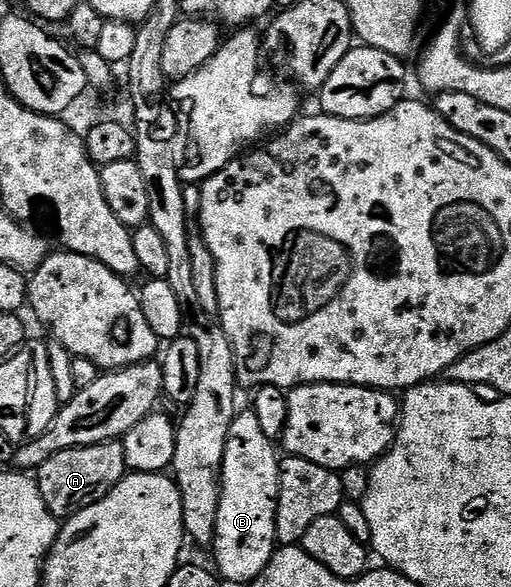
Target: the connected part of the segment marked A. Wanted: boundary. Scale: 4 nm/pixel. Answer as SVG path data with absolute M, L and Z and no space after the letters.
M111 441L64 449L48 457L48 461L38 467L36 482L40 497L44 497L44 505L48 505L55 519L65 521L80 513L80 509L88 509L88 505L103 499L127 471L124 445L121 441Z

